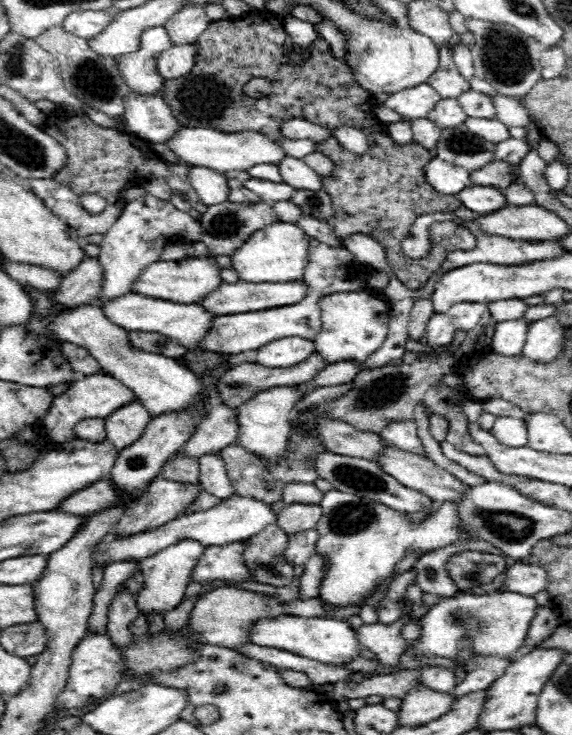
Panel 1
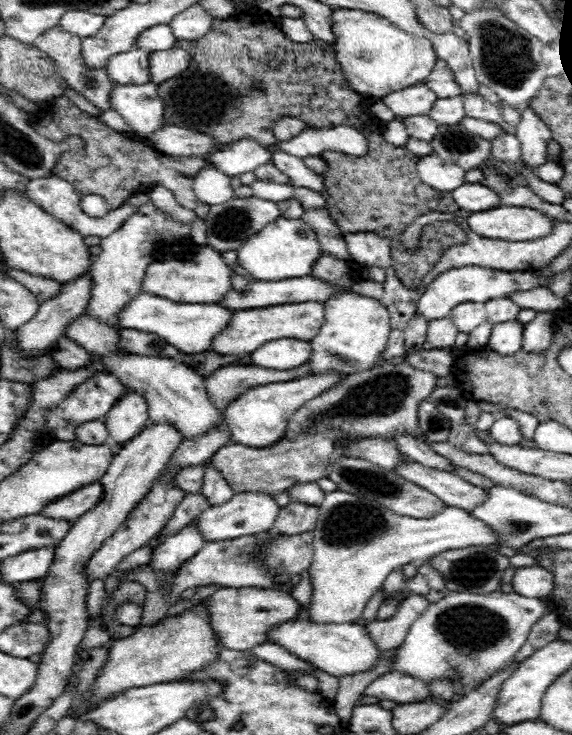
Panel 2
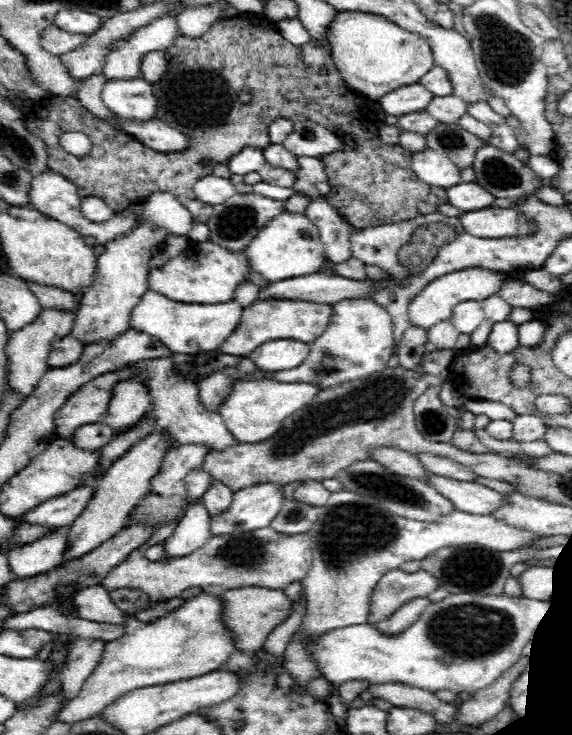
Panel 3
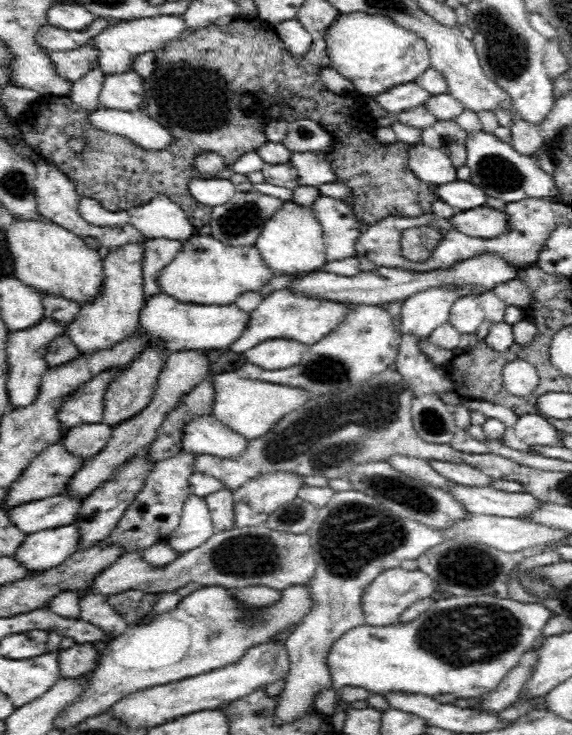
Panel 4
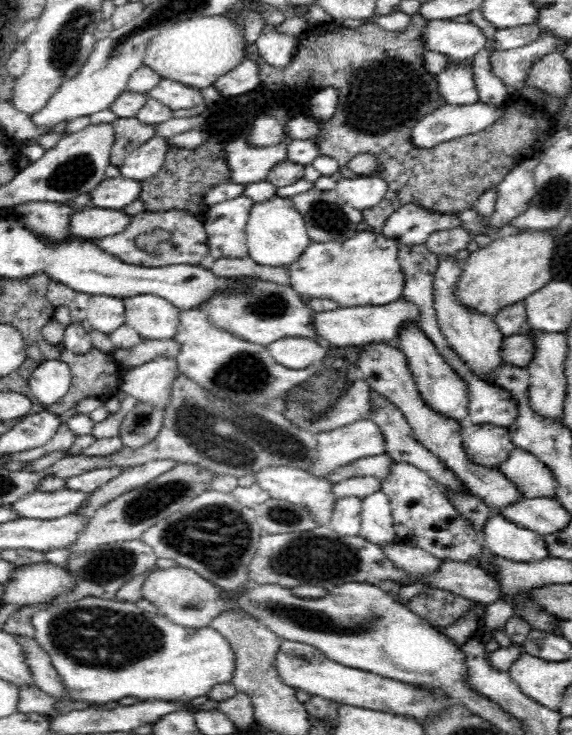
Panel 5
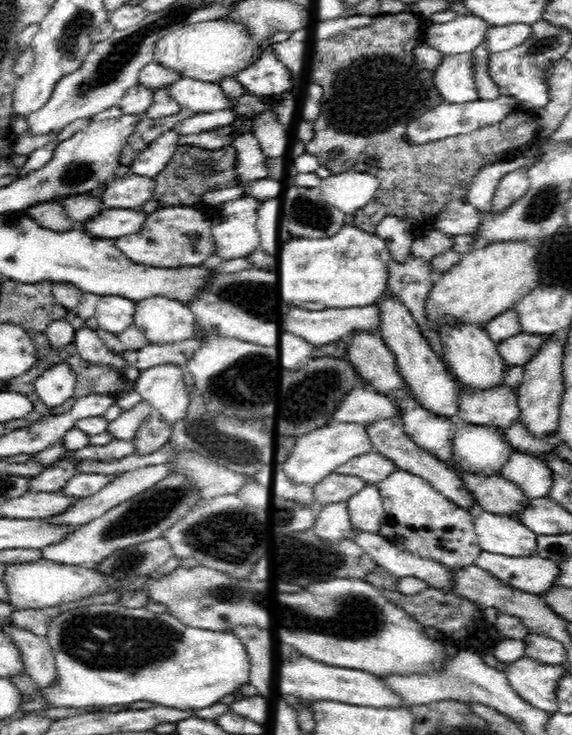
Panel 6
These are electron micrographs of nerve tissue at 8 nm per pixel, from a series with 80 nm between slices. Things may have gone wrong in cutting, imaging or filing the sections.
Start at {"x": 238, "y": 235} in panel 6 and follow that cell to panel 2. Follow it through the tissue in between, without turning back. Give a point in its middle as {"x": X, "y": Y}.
{"x": 333, "y": 241}

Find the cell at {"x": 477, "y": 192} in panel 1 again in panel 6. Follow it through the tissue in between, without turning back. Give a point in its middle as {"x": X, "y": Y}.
{"x": 135, "y": 192}

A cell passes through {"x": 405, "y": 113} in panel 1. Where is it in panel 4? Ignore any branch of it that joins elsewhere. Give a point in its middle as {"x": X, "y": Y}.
{"x": 408, "y": 95}

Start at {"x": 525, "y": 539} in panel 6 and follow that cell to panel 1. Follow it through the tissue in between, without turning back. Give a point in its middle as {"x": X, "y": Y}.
{"x": 23, "y": 571}

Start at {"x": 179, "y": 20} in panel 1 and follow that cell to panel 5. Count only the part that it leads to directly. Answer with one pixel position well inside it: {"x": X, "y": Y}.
{"x": 340, "y": 5}

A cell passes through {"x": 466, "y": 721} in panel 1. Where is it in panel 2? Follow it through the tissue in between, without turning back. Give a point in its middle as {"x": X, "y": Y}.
{"x": 462, "y": 717}

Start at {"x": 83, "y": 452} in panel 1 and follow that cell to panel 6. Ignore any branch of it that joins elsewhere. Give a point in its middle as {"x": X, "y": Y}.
{"x": 533, "y": 477}

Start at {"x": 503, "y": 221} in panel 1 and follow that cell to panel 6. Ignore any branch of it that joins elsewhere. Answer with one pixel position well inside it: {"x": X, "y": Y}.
{"x": 112, "y": 224}

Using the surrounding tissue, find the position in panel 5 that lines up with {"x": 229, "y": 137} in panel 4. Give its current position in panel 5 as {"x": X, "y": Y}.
{"x": 342, "y": 137}

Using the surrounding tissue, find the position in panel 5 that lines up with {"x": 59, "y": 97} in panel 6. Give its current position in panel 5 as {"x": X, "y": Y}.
{"x": 55, "y": 97}

